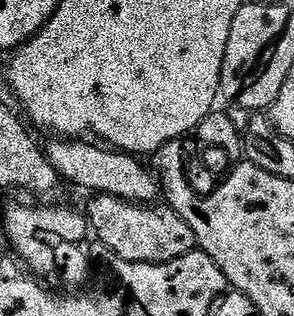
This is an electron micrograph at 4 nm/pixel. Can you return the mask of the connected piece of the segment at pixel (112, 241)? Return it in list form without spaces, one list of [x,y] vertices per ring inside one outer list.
[[[113,194],[92,197],[89,222],[99,238],[124,262],[172,262],[196,249],[197,239],[191,225],[170,205],[127,202]]]

